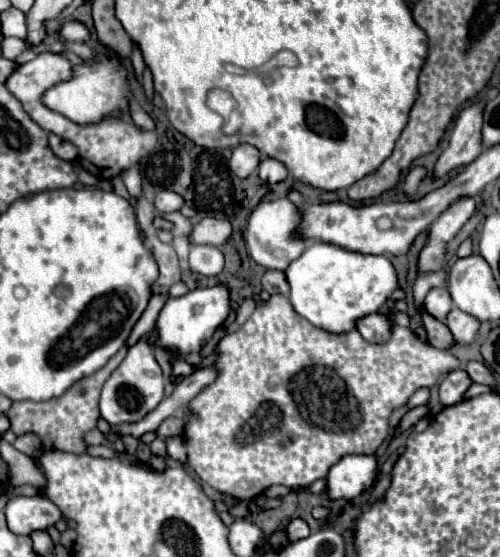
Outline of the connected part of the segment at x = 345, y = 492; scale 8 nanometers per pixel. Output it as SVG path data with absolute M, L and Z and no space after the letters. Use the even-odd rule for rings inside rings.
M351 454L341 458L327 476L327 498L353 500L369 490L379 476L375 454Z

